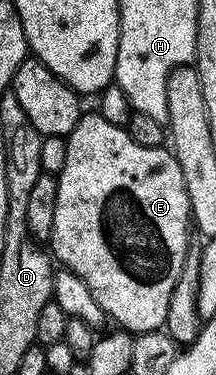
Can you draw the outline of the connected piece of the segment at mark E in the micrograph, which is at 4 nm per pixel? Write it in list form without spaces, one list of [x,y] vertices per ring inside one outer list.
[[[97,111],[86,112],[82,115],[79,123],[75,123],[75,131],[69,133],[65,142],[67,143],[67,163],[63,163],[63,171],[56,174],[58,194],[55,200],[55,219],[47,242],[52,256],[58,262],[61,260],[60,264],[64,268],[79,275],[79,279],[83,279],[83,283],[87,283],[87,291],[91,291],[91,295],[95,295],[95,303],[99,303],[99,307],[110,322],[113,321],[120,328],[128,329],[134,335],[146,333],[152,329],[161,329],[167,319],[167,303],[171,303],[171,291],[175,291],[175,283],[179,280],[179,271],[183,271],[183,259],[187,259],[187,247],[191,236],[187,187],[183,183],[183,171],[179,167],[176,157],[165,147],[160,149],[139,147],[139,143],[135,143],[135,139],[131,139],[128,128],[107,123],[107,119],[103,119],[100,112]]]

